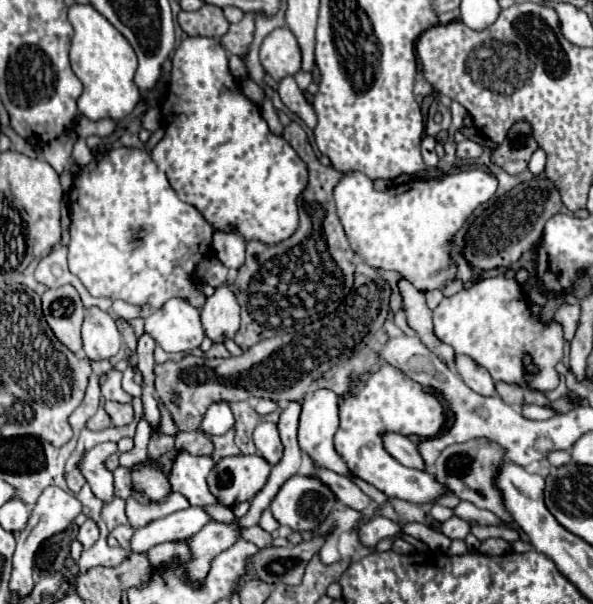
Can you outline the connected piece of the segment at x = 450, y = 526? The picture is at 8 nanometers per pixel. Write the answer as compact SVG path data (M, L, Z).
M451 517L449 521L441 523L441 533L445 533L449 539L463 539L469 533L469 523L459 517Z

